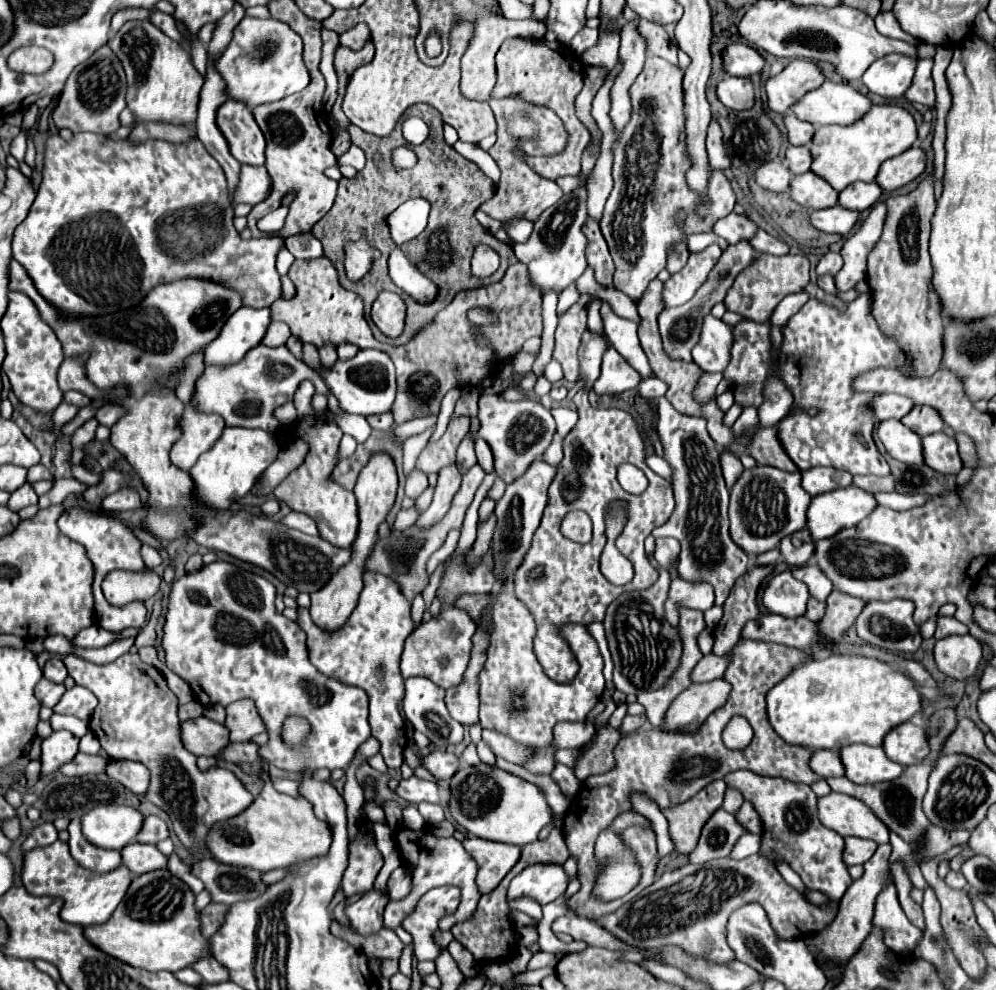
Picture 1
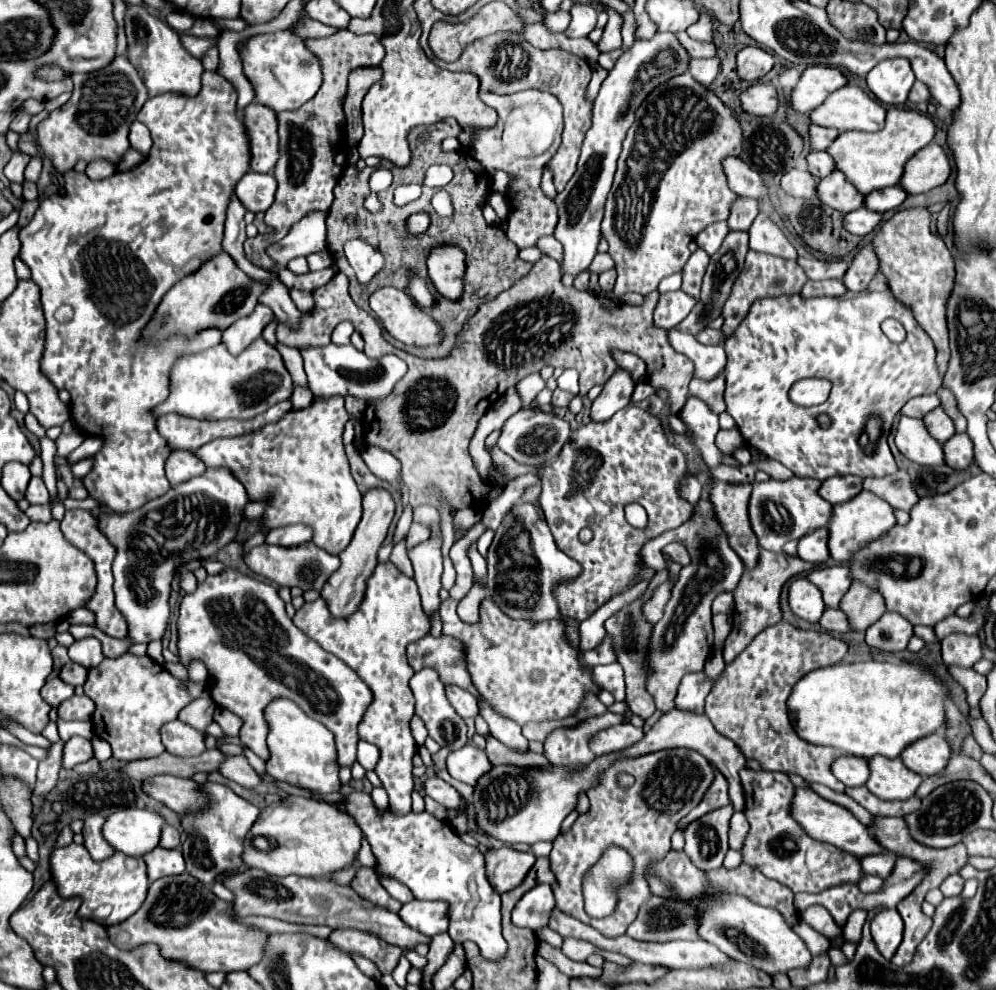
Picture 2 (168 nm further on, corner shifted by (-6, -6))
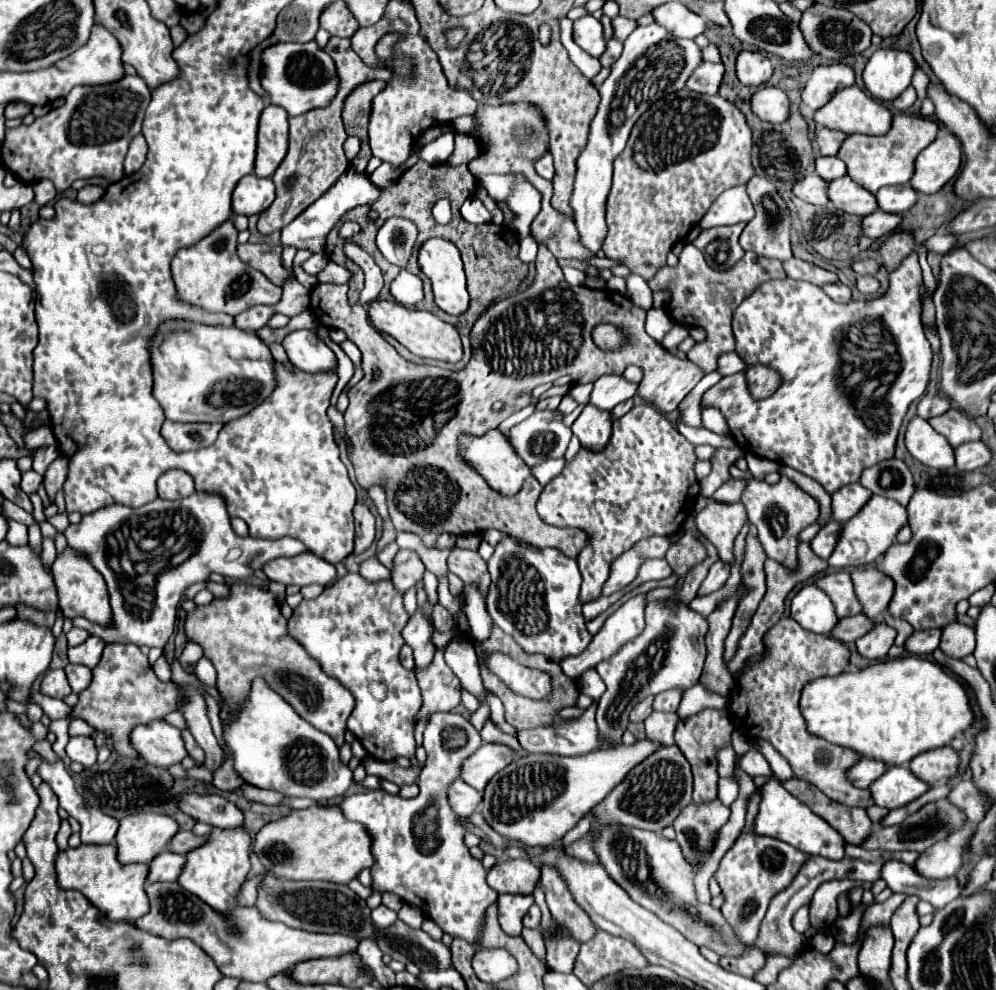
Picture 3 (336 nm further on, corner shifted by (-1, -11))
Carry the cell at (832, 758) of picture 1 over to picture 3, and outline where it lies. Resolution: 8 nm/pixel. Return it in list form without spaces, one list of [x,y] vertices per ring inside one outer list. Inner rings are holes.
[[[862,758],[856,766],[848,770],[848,776],[858,788],[868,788],[874,780],[878,780],[878,776],[882,776],[882,772],[886,772],[886,768],[888,764],[882,764],[880,760]]]

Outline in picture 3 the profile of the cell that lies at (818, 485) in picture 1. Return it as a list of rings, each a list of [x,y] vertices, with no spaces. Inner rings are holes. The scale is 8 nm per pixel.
[[[848,484],[846,488],[840,488],[832,494],[832,518],[840,524],[850,520],[870,498],[872,492],[868,488],[862,488],[862,484]]]

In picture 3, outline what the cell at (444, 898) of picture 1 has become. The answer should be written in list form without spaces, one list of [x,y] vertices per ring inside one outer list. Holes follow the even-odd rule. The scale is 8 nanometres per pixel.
[[[404,902],[402,910],[398,912],[398,918],[402,922],[406,922],[410,928],[420,928],[420,924],[422,924],[422,910]]]

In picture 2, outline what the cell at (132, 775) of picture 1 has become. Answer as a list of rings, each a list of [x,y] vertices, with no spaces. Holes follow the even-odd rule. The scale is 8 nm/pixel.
[[[155,775],[155,779],[145,779],[143,791],[175,813],[201,809],[207,801],[193,779],[179,779],[173,775]]]

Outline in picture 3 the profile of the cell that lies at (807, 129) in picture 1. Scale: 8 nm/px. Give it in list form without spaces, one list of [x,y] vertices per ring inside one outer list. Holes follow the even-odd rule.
[[[822,128],[822,130],[818,132],[818,136],[816,136],[820,154],[824,154],[824,156],[836,156],[844,140],[846,140],[846,134],[844,134],[844,132],[828,130],[828,128]]]

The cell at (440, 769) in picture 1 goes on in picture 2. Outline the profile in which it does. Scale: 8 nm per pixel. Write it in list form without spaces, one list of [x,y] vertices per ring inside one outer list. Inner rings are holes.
[[[471,743],[459,751],[453,751],[447,757],[449,775],[467,785],[473,785],[489,769],[491,769],[491,763],[489,763],[487,755],[479,749],[475,749],[475,745],[471,745]]]

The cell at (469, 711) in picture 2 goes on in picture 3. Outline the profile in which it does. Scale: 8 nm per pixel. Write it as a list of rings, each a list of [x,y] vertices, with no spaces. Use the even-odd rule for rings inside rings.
[[[442,650],[434,654],[434,660],[426,668],[416,668],[414,672],[424,698],[420,716],[430,712],[450,712],[460,704],[460,680],[444,662]]]

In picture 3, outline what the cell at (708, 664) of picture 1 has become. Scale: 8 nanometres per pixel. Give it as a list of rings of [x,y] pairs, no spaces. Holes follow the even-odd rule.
[[[666,690],[666,692],[662,692],[654,698],[652,708],[662,710],[662,712],[676,712],[676,708],[680,704],[680,698],[682,698],[680,690]]]

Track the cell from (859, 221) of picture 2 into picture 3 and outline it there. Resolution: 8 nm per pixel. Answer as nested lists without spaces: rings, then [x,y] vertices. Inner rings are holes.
[[[876,210],[872,214],[868,214],[866,218],[862,218],[862,230],[868,238],[878,240],[890,232],[894,232],[902,222],[900,214],[888,214],[882,210]]]

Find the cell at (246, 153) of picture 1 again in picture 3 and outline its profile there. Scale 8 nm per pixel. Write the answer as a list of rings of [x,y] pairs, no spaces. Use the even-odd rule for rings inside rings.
[[[266,106],[260,116],[258,150],[254,174],[272,176],[288,152],[288,112],[280,106]]]

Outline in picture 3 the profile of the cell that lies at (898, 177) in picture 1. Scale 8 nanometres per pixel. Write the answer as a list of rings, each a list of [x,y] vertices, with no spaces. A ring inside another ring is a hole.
[[[948,132],[920,152],[910,186],[920,194],[936,194],[950,178],[954,178],[960,162],[962,144],[954,134]]]

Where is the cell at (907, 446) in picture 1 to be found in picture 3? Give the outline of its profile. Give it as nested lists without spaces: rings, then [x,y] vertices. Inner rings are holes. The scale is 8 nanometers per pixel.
[[[914,418],[908,424],[906,430],[906,448],[908,452],[920,460],[922,464],[930,468],[952,468],[954,466],[954,448],[948,444],[948,440],[938,434],[928,420]]]

